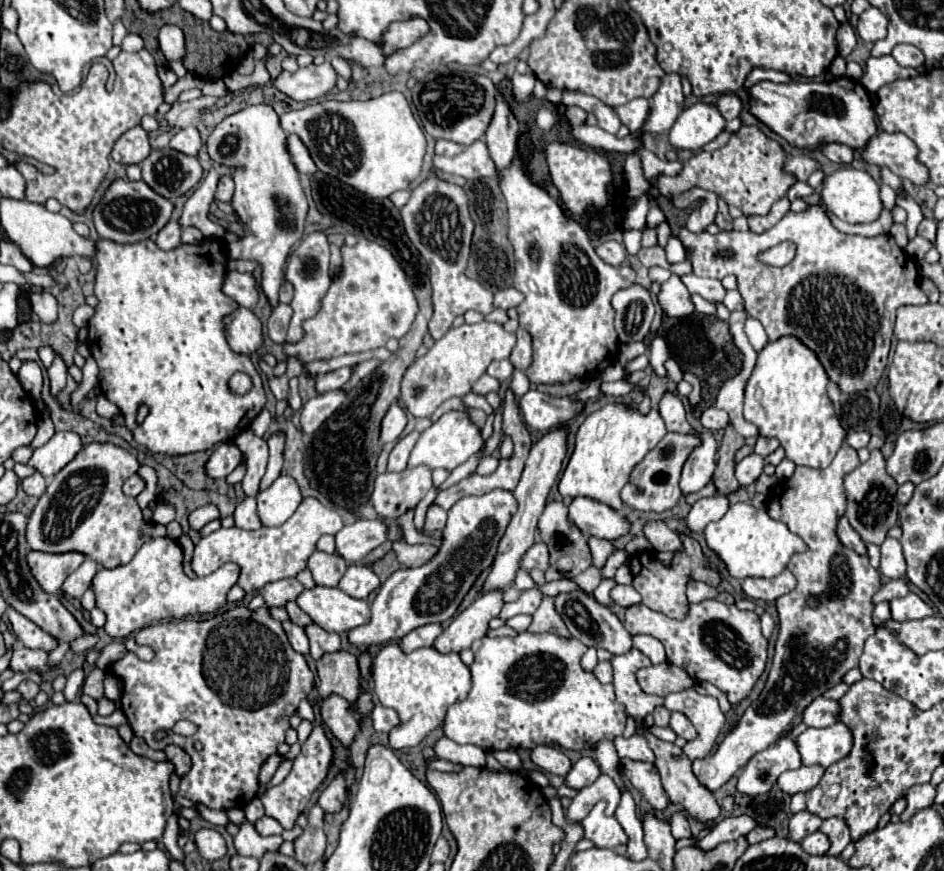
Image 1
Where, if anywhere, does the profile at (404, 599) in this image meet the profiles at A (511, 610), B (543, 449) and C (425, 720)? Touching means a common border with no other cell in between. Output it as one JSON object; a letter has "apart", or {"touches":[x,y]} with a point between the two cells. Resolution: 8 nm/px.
{"A":"apart","B":{"touches":[506,527]},"C":{"touches":[390,641]}}

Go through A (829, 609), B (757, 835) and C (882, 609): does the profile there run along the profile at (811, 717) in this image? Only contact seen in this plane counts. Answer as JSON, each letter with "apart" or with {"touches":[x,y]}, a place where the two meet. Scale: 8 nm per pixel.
{"A":{"touches":[804,709]},"B":"apart","C":"apart"}

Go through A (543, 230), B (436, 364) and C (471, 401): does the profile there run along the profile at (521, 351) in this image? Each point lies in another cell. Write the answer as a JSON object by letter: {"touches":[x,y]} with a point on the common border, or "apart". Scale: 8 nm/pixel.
{"A":{"touches":[531,345]},"B":{"touches":[514,345]},"C":"apart"}

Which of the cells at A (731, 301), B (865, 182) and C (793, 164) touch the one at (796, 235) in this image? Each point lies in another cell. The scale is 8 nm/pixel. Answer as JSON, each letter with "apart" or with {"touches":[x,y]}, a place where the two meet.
{"A":{"touches":[742,297]},"B":{"touches":[823,205]},"C":"apart"}

